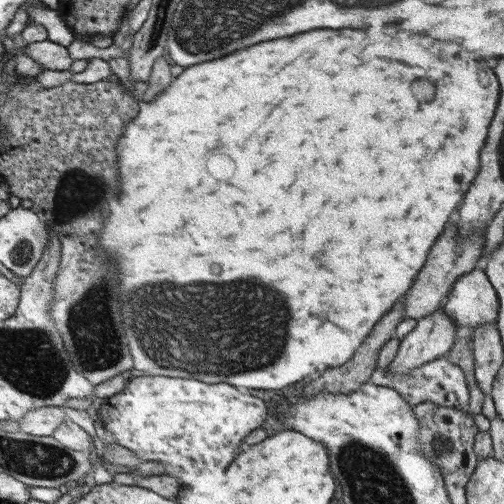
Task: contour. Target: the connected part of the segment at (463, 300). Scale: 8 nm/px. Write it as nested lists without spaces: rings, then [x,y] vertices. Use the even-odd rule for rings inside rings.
[[[474,268],[454,283],[442,304],[444,312],[453,317],[457,328],[475,330],[487,322],[497,322],[497,291],[489,281],[488,274]]]

